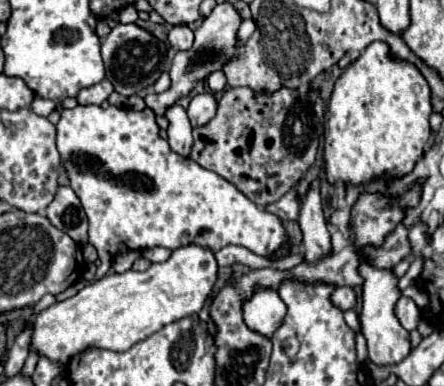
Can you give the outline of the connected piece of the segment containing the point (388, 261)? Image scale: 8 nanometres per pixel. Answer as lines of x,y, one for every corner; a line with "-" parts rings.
406,225
396,227
396,231
392,235
388,235
388,239
384,241
384,247
380,247
380,251
372,251
372,247
368,247
368,251
364,251
364,253
368,255
368,259
372,259
372,263
376,263
376,267
392,269
396,263
400,263
404,257
408,257
412,253
410,241
408,241
408,227

